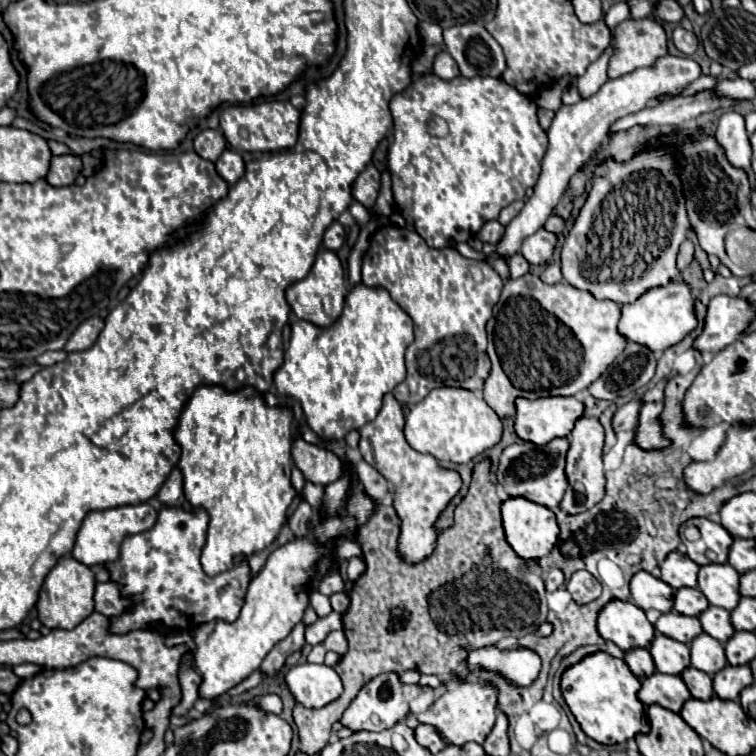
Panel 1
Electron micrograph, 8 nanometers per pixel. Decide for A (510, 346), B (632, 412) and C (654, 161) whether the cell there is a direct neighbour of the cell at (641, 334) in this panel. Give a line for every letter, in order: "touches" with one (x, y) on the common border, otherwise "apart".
A: touches (618, 324)
B: apart
C: touches (647, 290)

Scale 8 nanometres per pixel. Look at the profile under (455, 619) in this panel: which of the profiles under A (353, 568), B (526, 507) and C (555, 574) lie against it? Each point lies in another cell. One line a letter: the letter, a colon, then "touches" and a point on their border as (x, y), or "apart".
A: touches (363, 571)
B: touches (507, 539)
C: touches (544, 583)

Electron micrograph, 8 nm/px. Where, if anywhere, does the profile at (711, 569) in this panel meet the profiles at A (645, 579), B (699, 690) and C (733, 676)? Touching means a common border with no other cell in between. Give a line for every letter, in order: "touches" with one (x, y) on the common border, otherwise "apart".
A: apart
B: apart
C: apart

